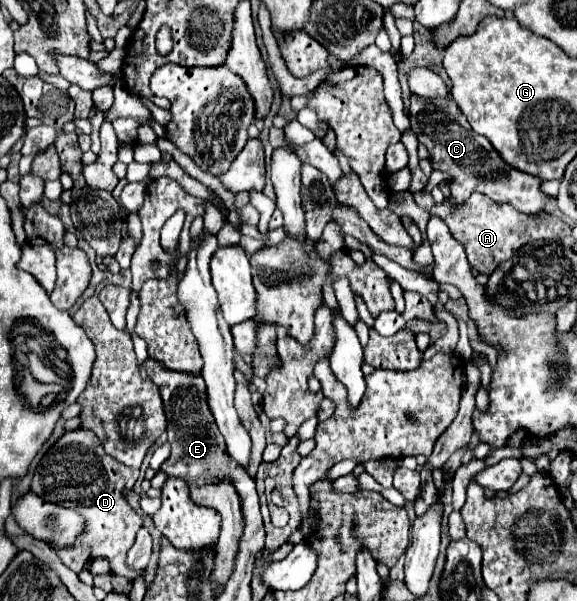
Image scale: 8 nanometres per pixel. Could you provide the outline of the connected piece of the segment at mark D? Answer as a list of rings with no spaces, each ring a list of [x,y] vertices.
[[[74,429],[66,431],[40,459],[30,491],[42,497],[44,501],[74,509],[84,517],[84,531],[76,541],[68,547],[52,547],[56,555],[68,565],[72,571],[80,573],[82,565],[96,557],[106,557],[110,561],[112,573],[124,575],[130,581],[144,573],[134,571],[124,565],[128,549],[134,545],[136,533],[142,525],[142,517],[130,507],[126,499],[126,491],[130,491],[138,479],[138,469],[120,465],[114,457],[104,453],[100,439],[88,429]]]

